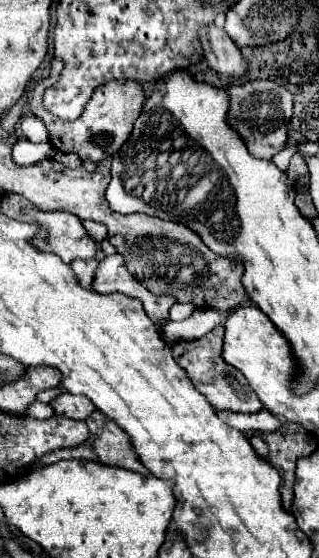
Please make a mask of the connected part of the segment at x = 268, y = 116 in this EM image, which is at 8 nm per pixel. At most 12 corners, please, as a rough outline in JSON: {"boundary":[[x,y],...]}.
{"boundary":[[273,81],[229,85],[229,125],[253,157],[287,145],[293,95]]}

